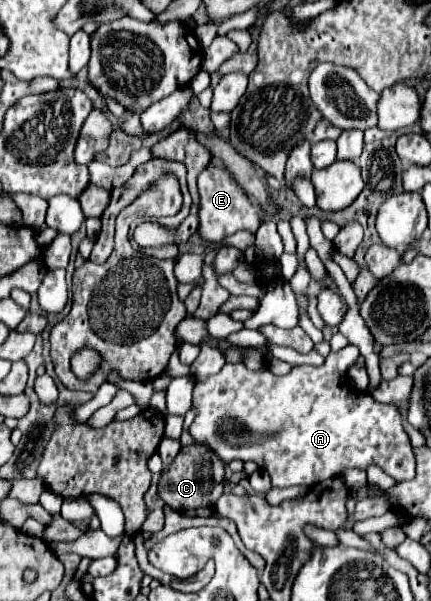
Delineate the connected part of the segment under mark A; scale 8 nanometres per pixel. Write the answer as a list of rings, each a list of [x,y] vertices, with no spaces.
[[[347,346],[337,354],[331,352],[323,366],[295,366],[287,376],[273,376],[269,370],[251,372],[243,368],[243,364],[227,362],[219,374],[211,376],[207,382],[195,384],[193,406],[199,410],[199,414],[189,426],[189,432],[197,444],[207,446],[225,462],[235,458],[243,462],[257,462],[259,468],[269,472],[275,488],[309,488],[327,478],[335,478],[349,468],[367,470],[371,464],[383,468],[383,472],[397,482],[411,480],[415,478],[415,454],[397,406],[377,402],[367,392],[361,392],[349,384],[347,370],[357,362],[357,358],[359,348]]]

